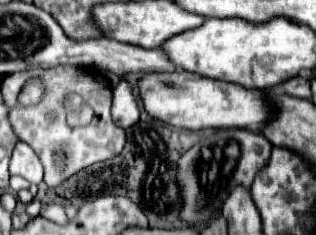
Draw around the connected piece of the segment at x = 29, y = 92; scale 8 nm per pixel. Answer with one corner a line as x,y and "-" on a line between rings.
34,79
30,81
21,92
19,97
20,103
35,103
37,99
42,99
43,97
43,83
40,79

